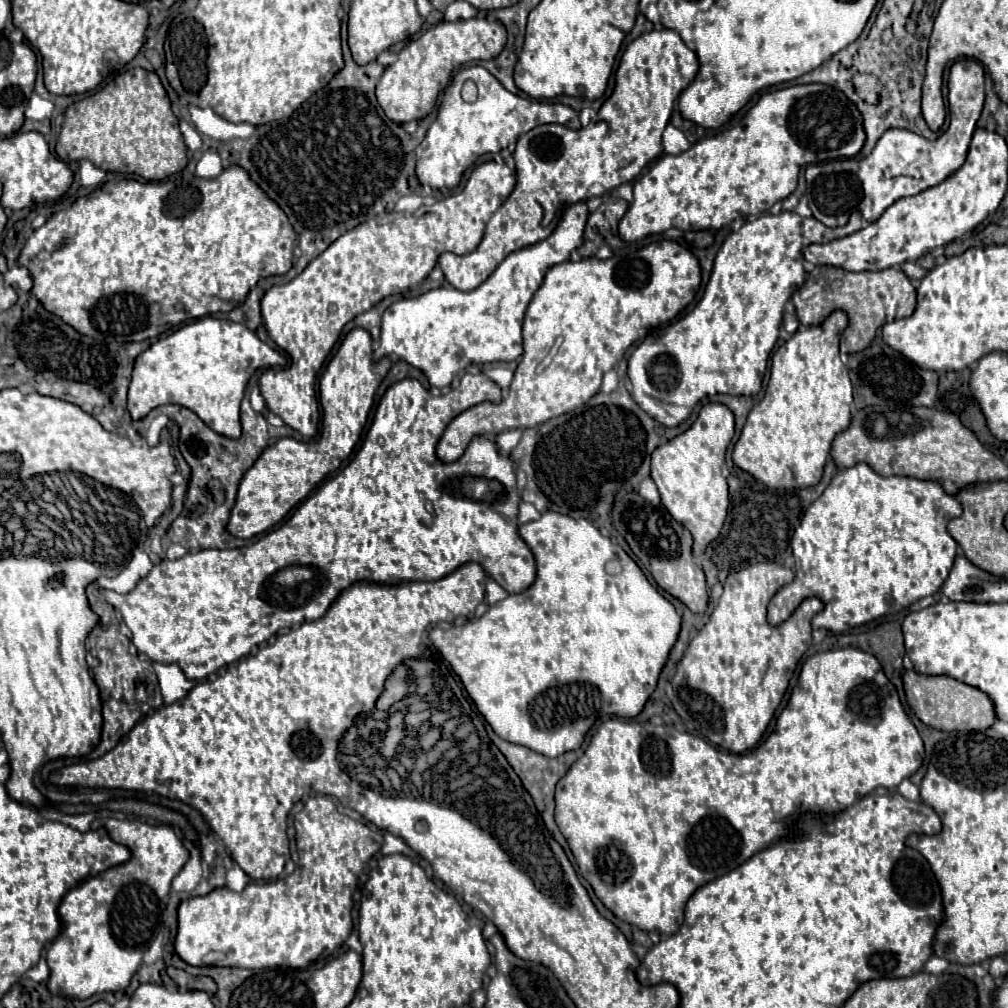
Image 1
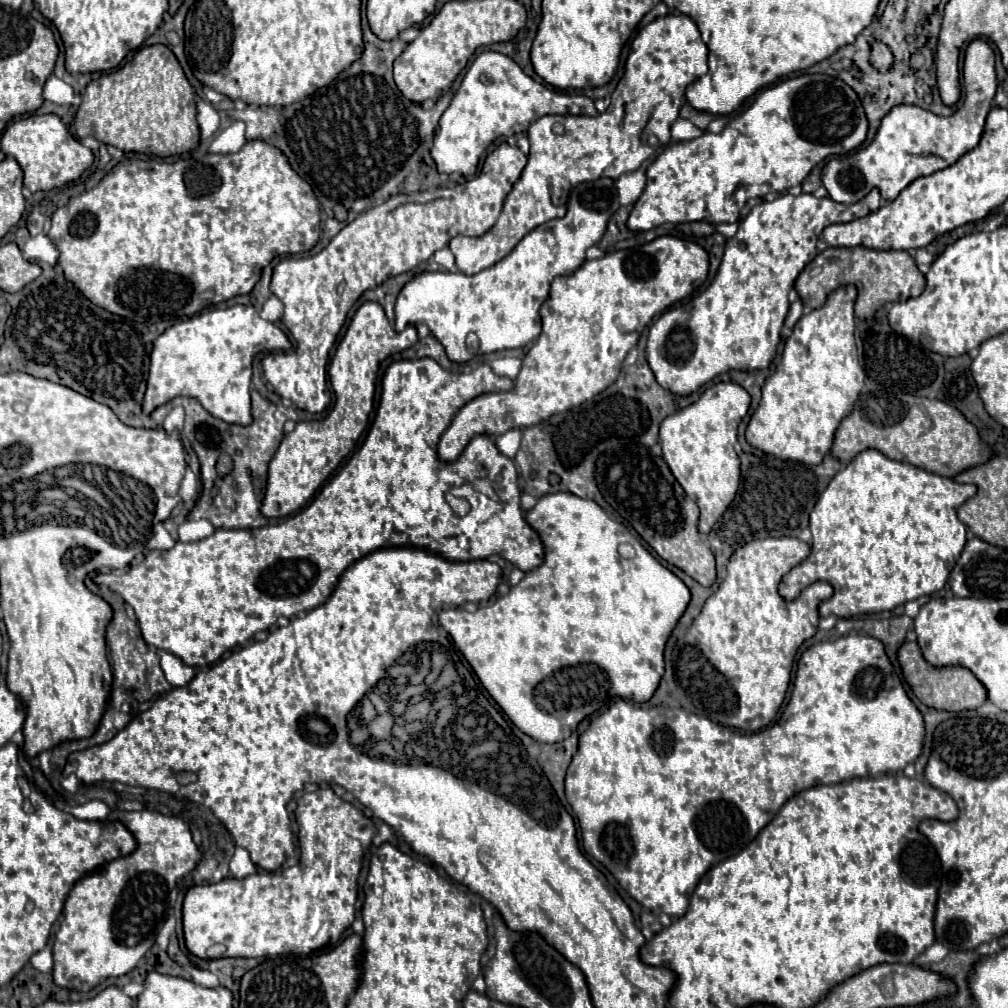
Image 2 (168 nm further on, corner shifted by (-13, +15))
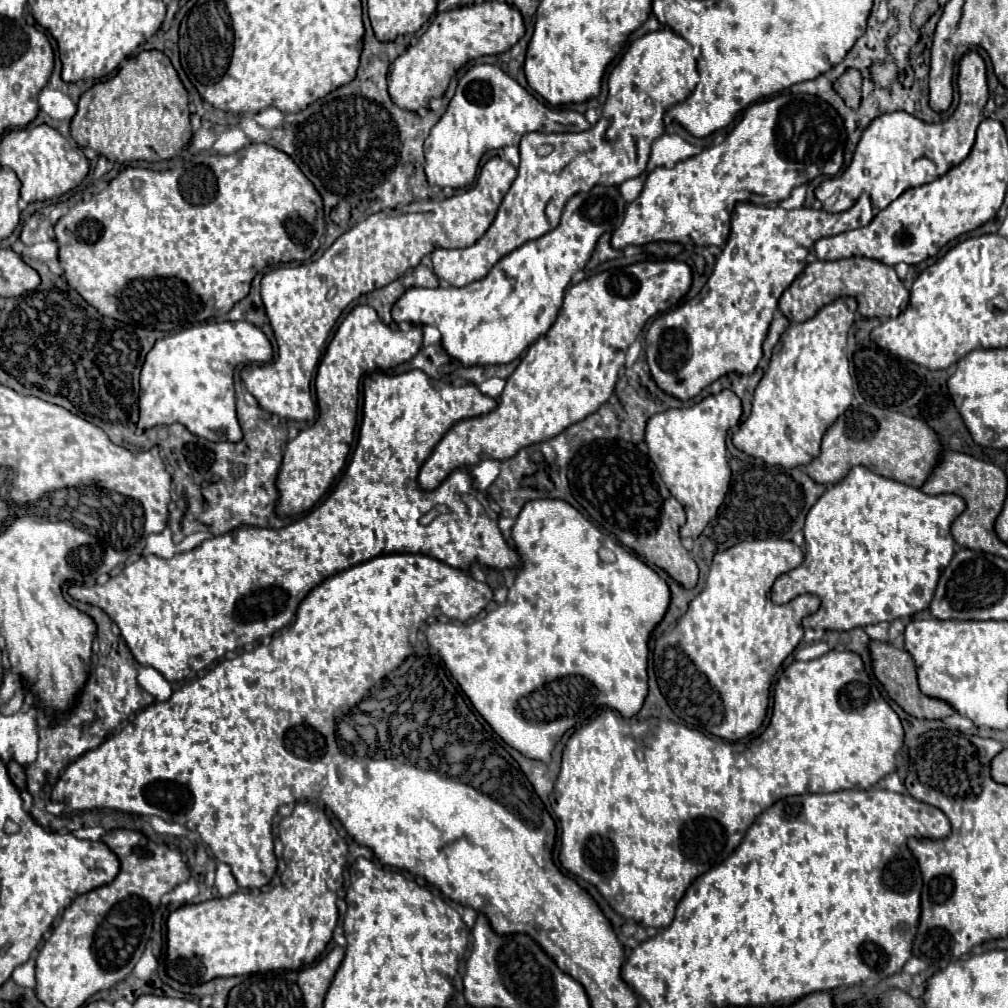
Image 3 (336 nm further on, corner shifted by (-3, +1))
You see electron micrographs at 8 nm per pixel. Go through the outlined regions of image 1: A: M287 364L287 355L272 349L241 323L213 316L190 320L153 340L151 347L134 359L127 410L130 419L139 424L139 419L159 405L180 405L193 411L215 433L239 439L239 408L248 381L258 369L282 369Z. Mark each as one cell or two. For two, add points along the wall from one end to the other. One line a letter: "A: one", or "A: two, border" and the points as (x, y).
A: one

